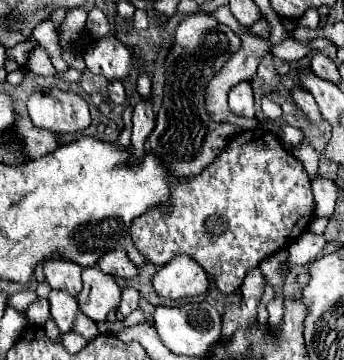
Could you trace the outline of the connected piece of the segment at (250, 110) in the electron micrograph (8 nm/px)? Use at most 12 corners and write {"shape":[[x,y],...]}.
{"shape":[[240,82],[228,92],[236,116],[254,118],[252,82]]}

